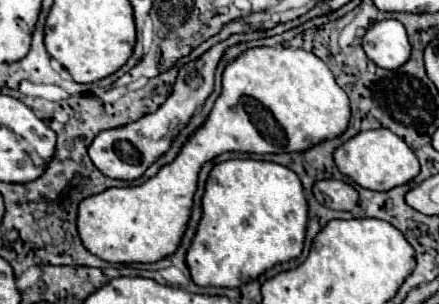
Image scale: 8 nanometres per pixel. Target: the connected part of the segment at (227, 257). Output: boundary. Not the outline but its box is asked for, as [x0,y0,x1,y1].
[186,158,308,288]

